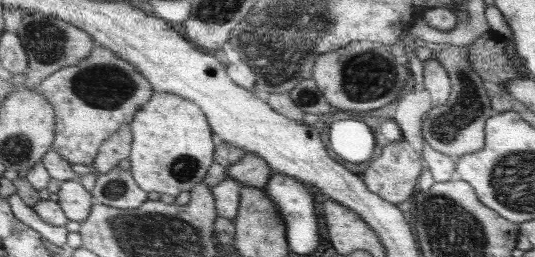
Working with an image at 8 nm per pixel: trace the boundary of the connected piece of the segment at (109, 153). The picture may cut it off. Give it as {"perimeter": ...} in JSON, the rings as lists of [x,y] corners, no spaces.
{"perimeter":[[[124,124],[117,129],[115,134],[107,138],[101,145],[97,157],[94,159],[95,175],[103,175],[118,166],[121,160],[130,156],[133,144],[133,134],[131,127]]]}

